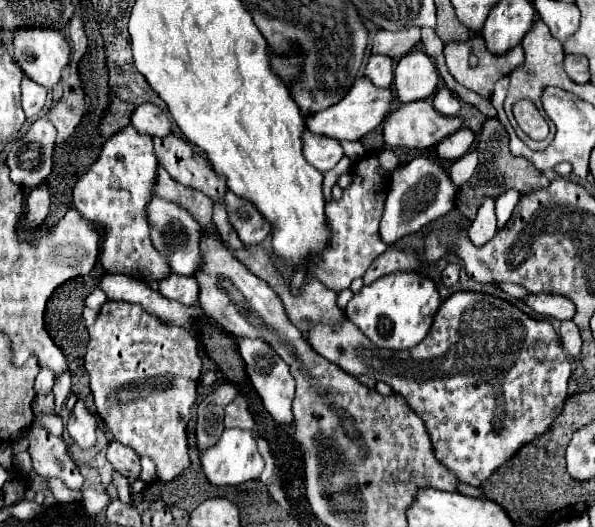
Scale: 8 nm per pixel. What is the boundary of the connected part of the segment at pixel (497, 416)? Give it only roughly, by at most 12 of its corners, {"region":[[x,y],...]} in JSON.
{"region":[[455,292],[427,336],[309,344],[403,394],[435,458],[481,486],[567,398],[555,328]]}

